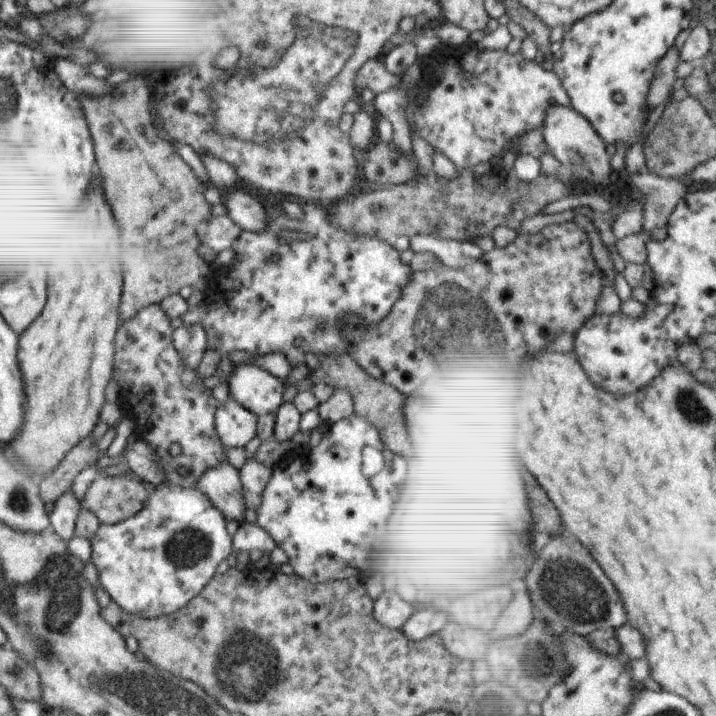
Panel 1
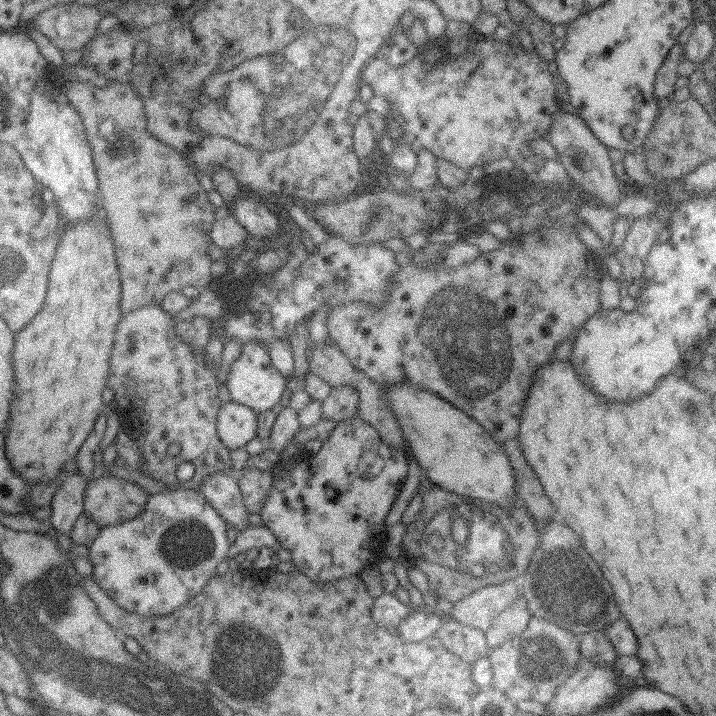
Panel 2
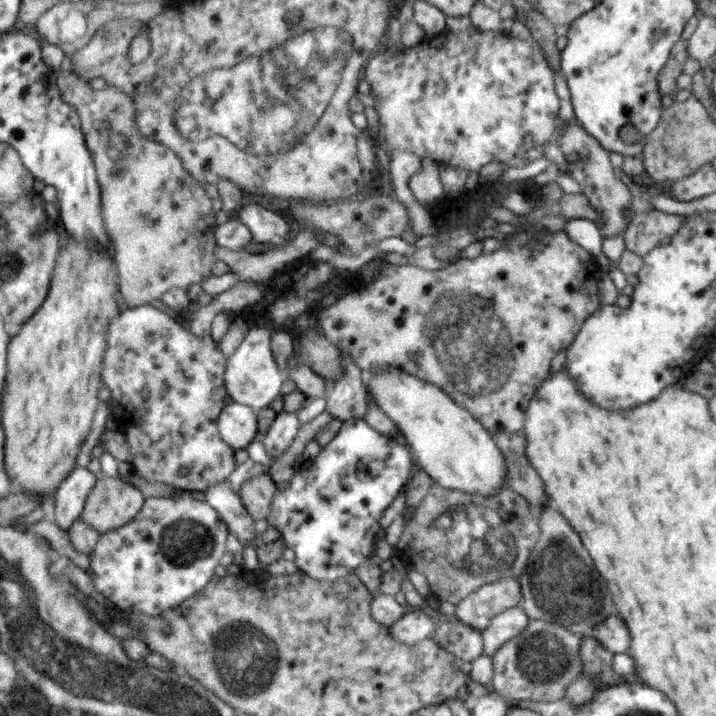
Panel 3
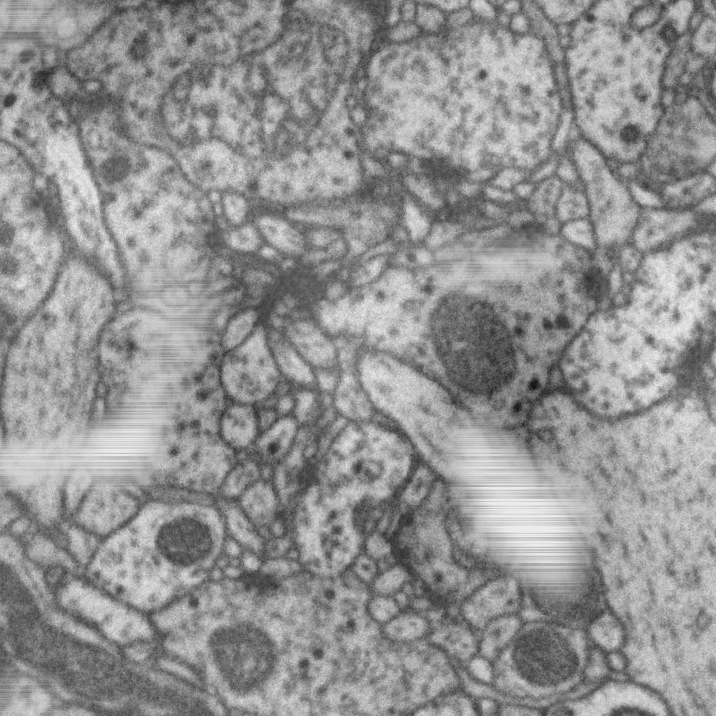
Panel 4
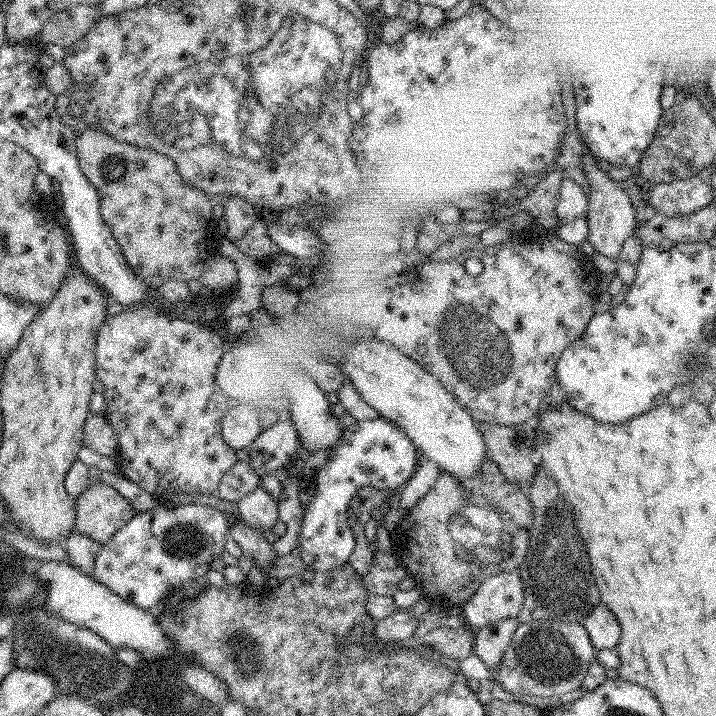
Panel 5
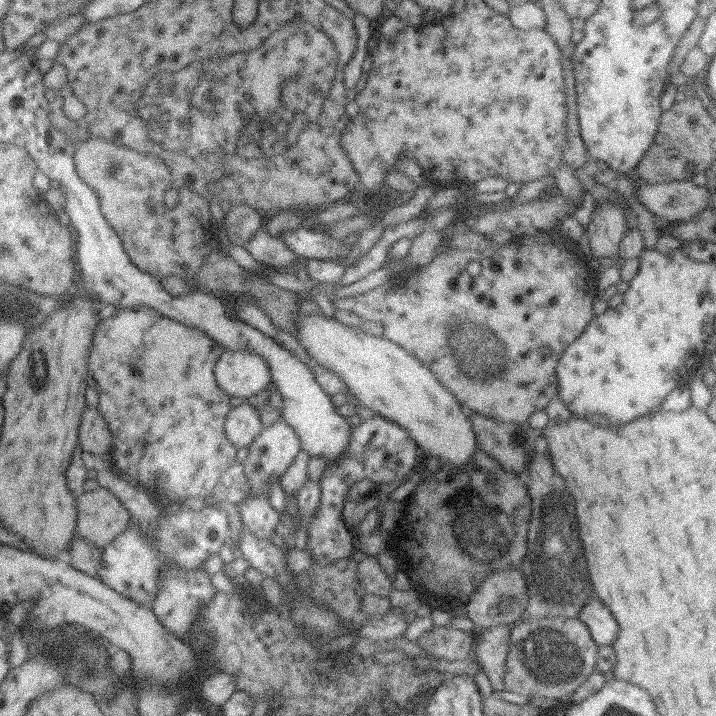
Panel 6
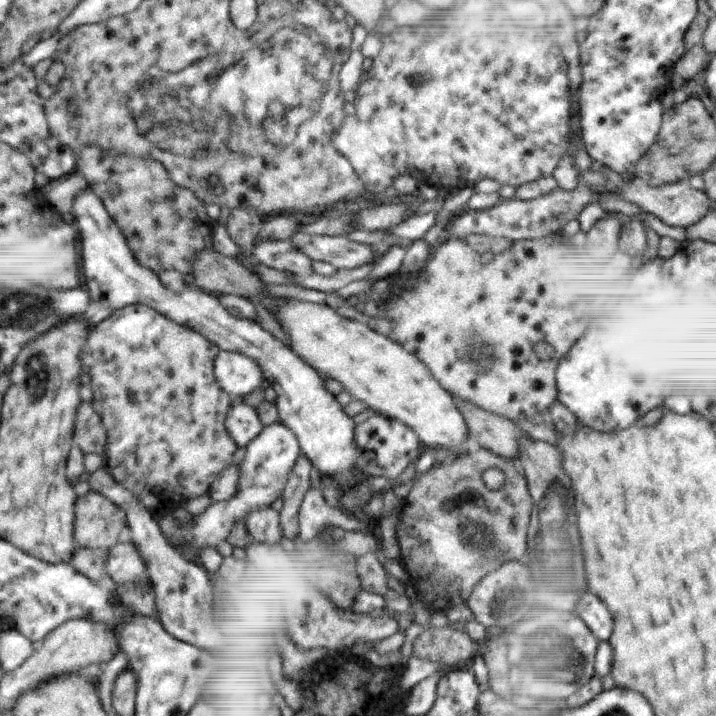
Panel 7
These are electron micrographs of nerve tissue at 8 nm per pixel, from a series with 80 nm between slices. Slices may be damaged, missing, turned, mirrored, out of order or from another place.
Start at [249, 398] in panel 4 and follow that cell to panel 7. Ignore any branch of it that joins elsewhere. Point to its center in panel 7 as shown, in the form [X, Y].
[237, 374]

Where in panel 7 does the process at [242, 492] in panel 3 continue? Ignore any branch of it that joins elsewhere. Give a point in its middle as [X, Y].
[262, 526]

